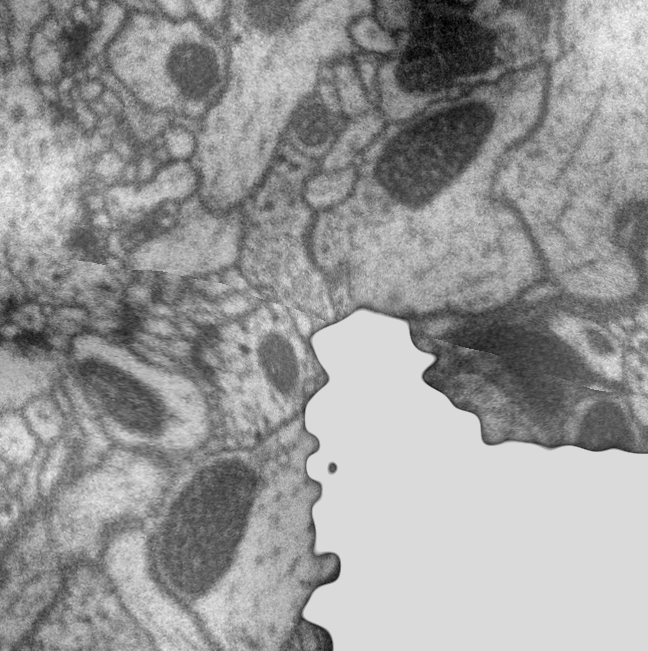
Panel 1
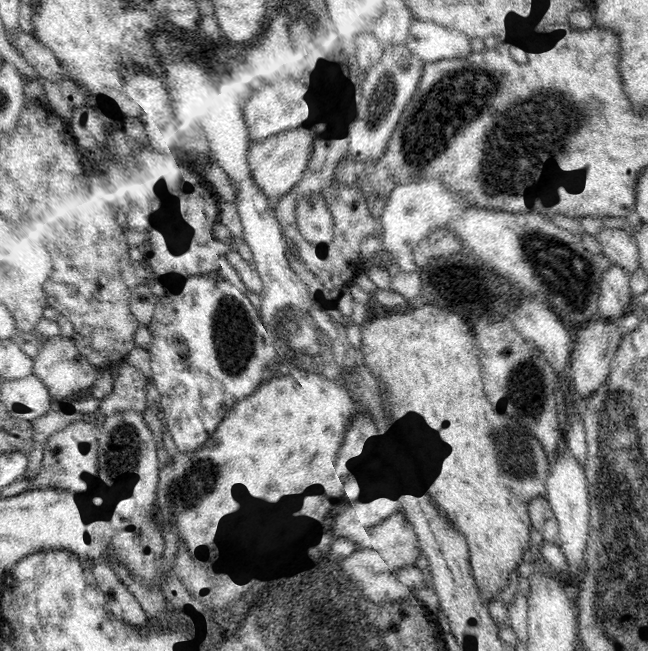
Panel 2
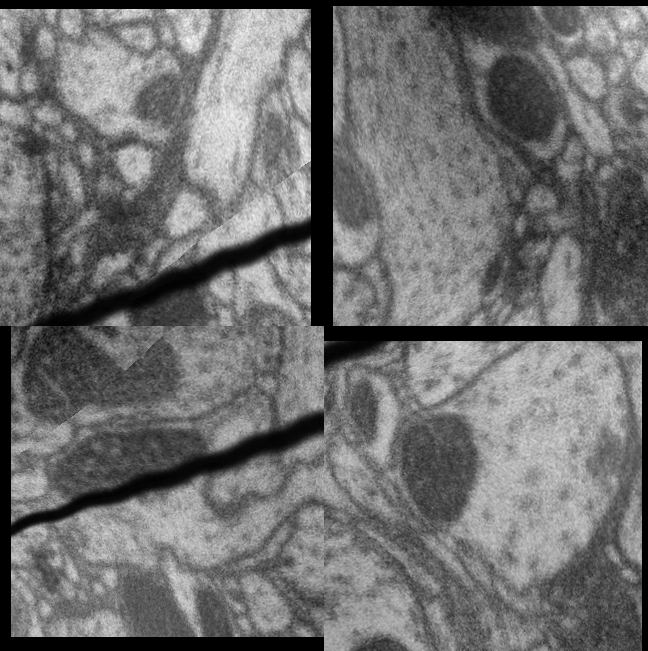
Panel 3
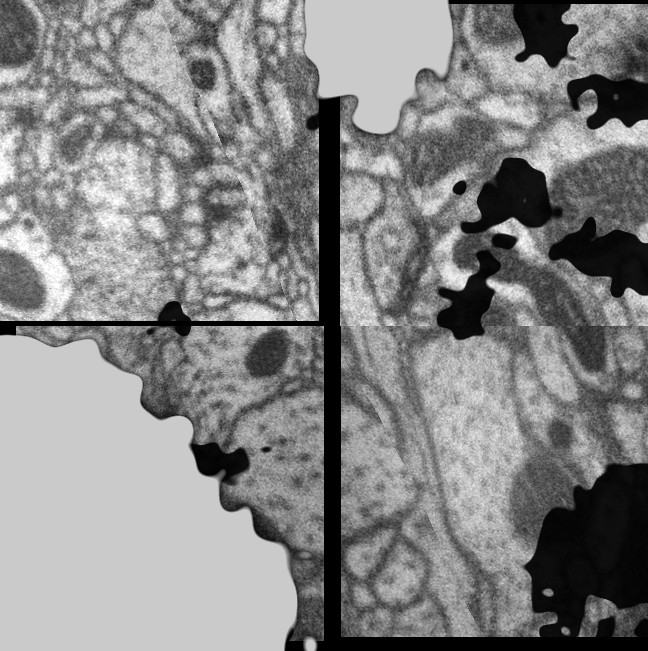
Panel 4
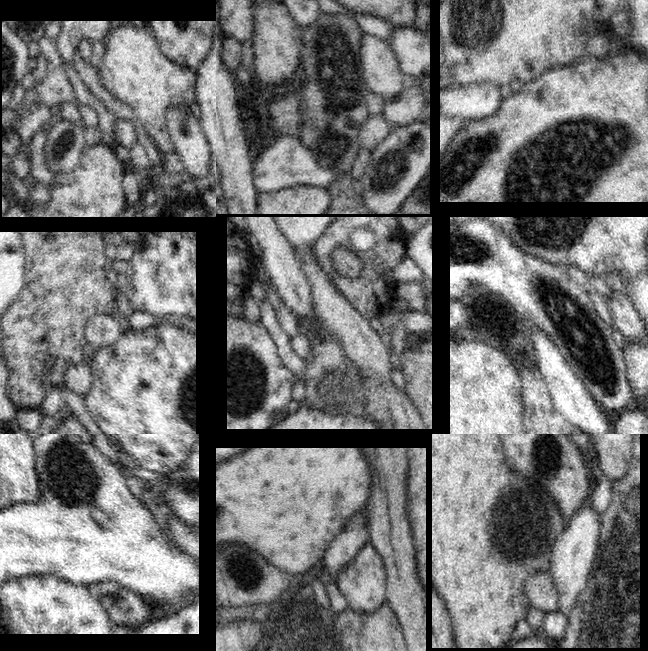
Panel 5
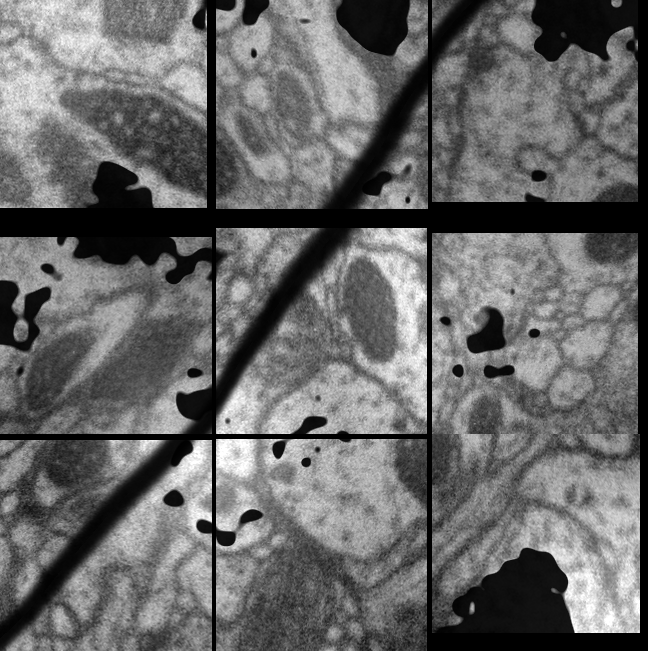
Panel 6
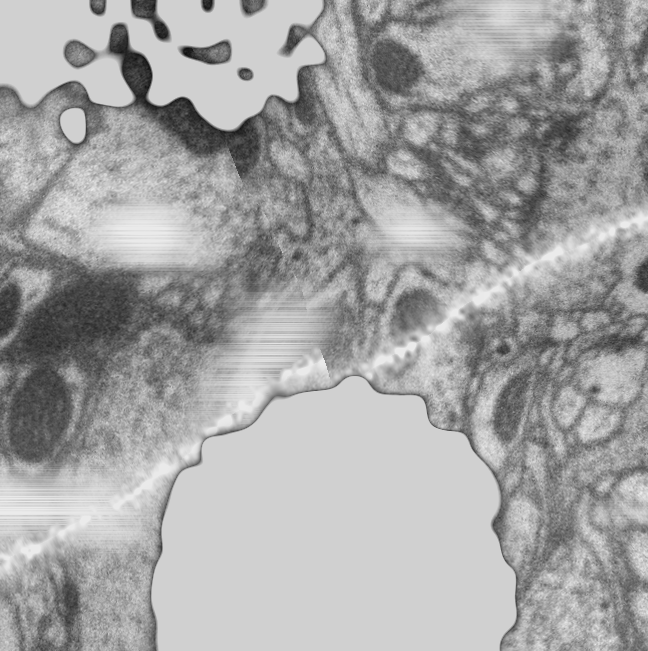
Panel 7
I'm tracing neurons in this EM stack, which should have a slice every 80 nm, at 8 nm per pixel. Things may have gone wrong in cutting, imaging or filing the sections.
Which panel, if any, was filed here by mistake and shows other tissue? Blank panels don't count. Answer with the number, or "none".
none

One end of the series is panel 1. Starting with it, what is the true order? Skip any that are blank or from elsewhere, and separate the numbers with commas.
1, 7, 3, 6, 2, 5, 4

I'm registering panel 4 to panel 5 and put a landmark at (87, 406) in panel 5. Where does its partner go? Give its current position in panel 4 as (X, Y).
(174, 370)

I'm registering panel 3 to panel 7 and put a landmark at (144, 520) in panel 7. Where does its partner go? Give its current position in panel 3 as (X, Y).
(407, 213)

